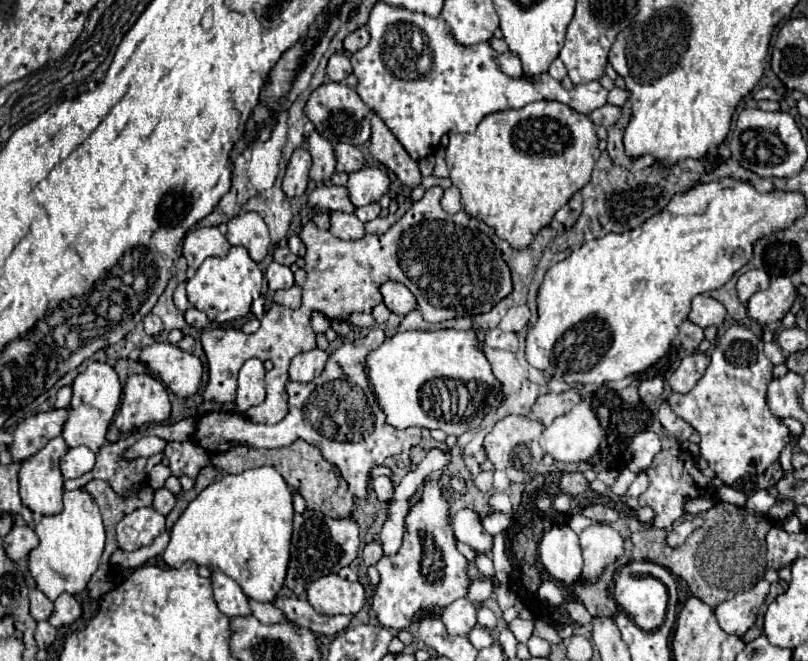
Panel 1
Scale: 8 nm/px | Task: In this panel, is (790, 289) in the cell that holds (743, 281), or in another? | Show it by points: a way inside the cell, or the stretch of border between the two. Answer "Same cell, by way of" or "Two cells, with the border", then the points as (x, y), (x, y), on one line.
Two cells, with the border (746, 304), (756, 292), (761, 292), (763, 289), (766, 290), (775, 277)

